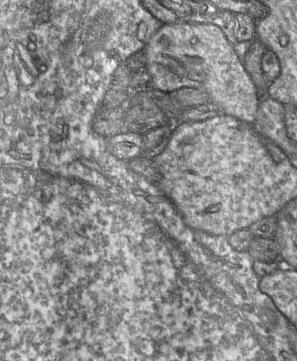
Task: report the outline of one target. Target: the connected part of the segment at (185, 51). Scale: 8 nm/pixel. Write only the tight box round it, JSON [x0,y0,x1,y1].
[141,20,261,124]

